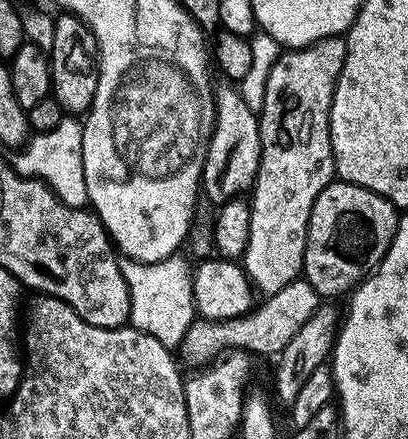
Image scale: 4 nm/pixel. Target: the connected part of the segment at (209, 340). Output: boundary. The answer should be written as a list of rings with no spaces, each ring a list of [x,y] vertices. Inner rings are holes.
[[[299,278],[284,286],[284,290],[280,290],[276,295],[265,297],[262,303],[246,315],[231,320],[195,319],[180,345],[181,363],[191,364],[191,369],[201,370],[231,350],[248,352],[255,357],[277,358],[282,355],[284,346],[292,342],[292,337],[299,332],[300,326],[304,326],[304,322],[312,318],[320,303],[320,297],[316,290],[312,290],[312,286],[305,278]]]

